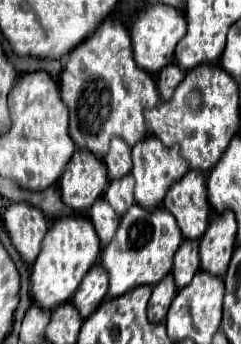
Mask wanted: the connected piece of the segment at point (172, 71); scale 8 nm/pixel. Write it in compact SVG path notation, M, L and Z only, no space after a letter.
M175 62L167 64L159 74L157 74L157 88L161 98L169 98L169 94L173 94L177 82L181 82L181 78L185 76L185 72L181 70L181 66L177 66Z

